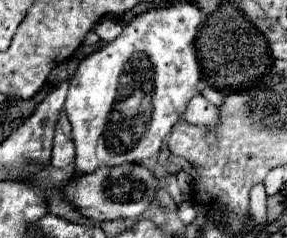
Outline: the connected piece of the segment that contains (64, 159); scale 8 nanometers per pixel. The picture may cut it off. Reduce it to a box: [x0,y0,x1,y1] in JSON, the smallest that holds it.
[53,111,75,167]

